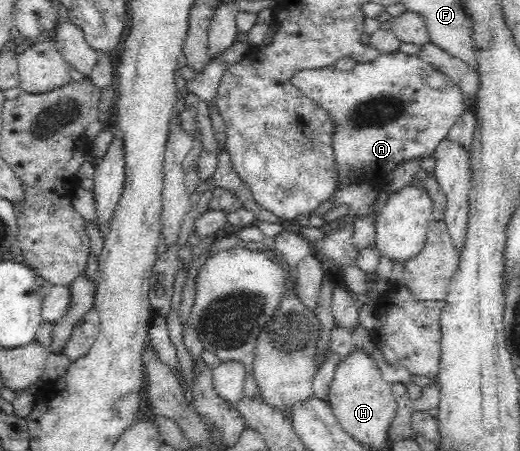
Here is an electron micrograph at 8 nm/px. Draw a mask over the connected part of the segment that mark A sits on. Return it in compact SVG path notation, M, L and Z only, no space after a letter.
M399 50L382 53L370 62L357 62L350 70L341 70L334 65L304 69L298 71L291 81L304 97L314 101L329 116L333 126L331 147L338 189L354 185L354 182L369 183L379 189L385 177L401 162L432 156L467 107L461 88L449 76L426 64L417 55Z

